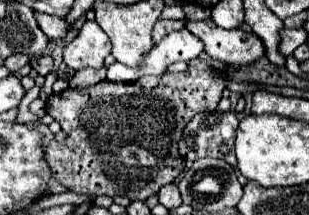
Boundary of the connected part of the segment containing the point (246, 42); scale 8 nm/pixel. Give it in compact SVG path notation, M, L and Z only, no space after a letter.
M186 20L186 28L204 42L204 52L224 66L248 66L266 56L262 40L252 32L240 28L226 30L216 26L212 20Z

